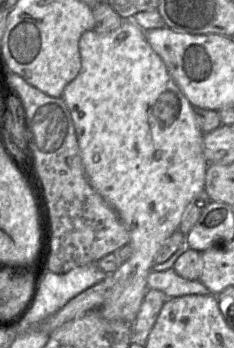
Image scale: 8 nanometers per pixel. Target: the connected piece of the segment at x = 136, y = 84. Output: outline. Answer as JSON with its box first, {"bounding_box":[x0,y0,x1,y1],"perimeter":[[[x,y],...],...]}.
{"bounding_box":[62,18,208,324],"perimeter":[[[126,18],[118,29],[110,33],[98,33],[94,29],[84,32],[79,40],[79,52],[81,56],[81,69],[78,75],[65,88],[62,99],[70,110],[76,131],[82,164],[87,179],[93,189],[116,211],[119,218],[127,228],[130,235],[130,242],[133,249],[133,255],[130,259],[123,262],[122,265],[112,275],[113,285],[107,292],[107,296],[99,307],[101,315],[113,321],[123,321],[133,324],[136,320],[145,294],[148,290],[147,278],[152,271],[155,257],[164,244],[164,242],[179,229],[180,223],[193,199],[204,190],[205,176],[208,162],[203,152],[204,133],[197,123],[195,108],[183,94],[181,89],[171,77],[165,63],[161,57],[151,48],[148,43],[144,30],[142,30],[133,20]]]}

